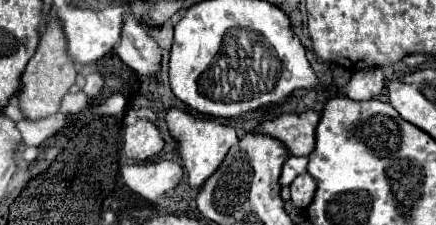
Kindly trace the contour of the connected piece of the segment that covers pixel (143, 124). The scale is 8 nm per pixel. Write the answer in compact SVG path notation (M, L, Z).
M139 119L135 125L125 127L123 132L122 152L133 161L145 161L163 149L163 137L159 129L147 119Z

